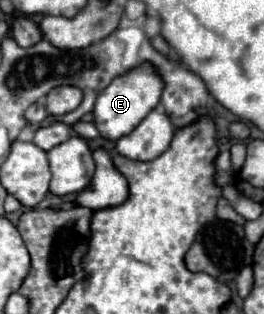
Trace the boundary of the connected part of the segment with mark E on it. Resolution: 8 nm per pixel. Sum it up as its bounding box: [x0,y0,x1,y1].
[94,63,162,139]

